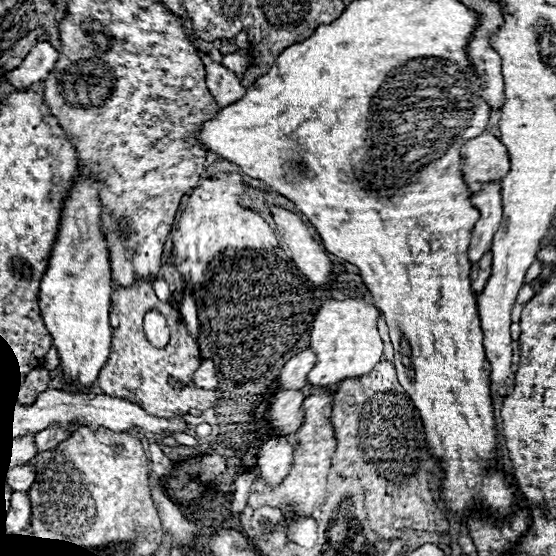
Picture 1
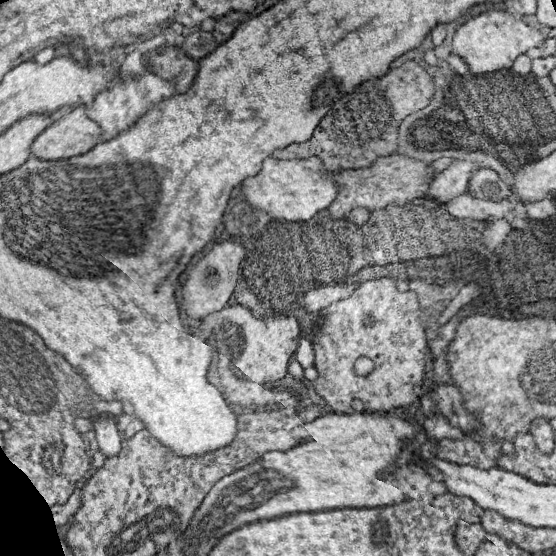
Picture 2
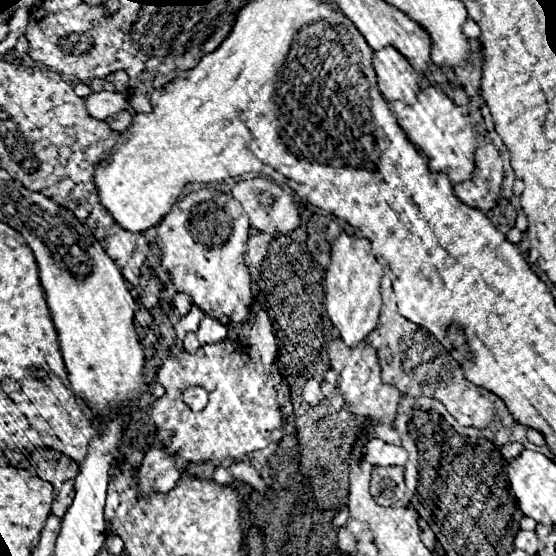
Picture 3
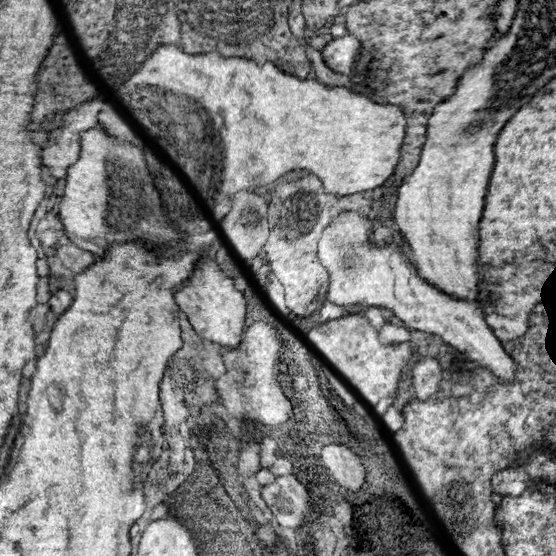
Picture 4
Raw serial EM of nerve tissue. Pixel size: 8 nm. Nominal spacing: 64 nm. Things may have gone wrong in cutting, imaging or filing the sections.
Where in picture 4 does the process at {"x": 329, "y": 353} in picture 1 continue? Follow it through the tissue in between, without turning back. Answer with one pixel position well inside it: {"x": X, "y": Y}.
{"x": 217, "y": 311}

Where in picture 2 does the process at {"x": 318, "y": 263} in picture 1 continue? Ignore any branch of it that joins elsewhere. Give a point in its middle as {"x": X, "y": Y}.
{"x": 214, "y": 281}

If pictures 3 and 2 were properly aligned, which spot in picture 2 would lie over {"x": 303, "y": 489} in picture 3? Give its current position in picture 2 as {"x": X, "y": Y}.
{"x": 473, "y": 259}

